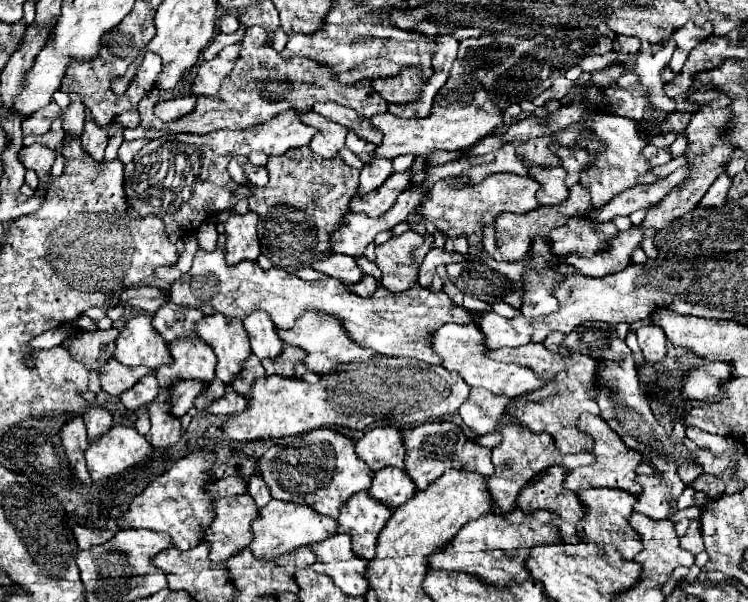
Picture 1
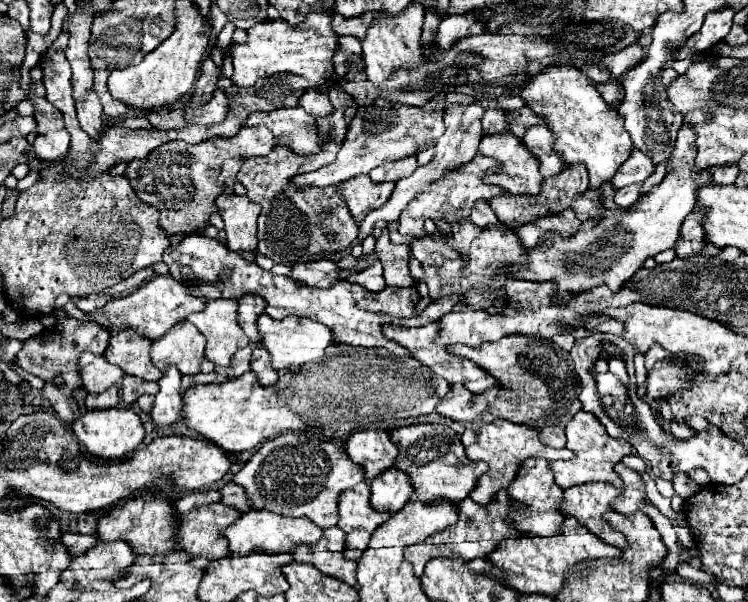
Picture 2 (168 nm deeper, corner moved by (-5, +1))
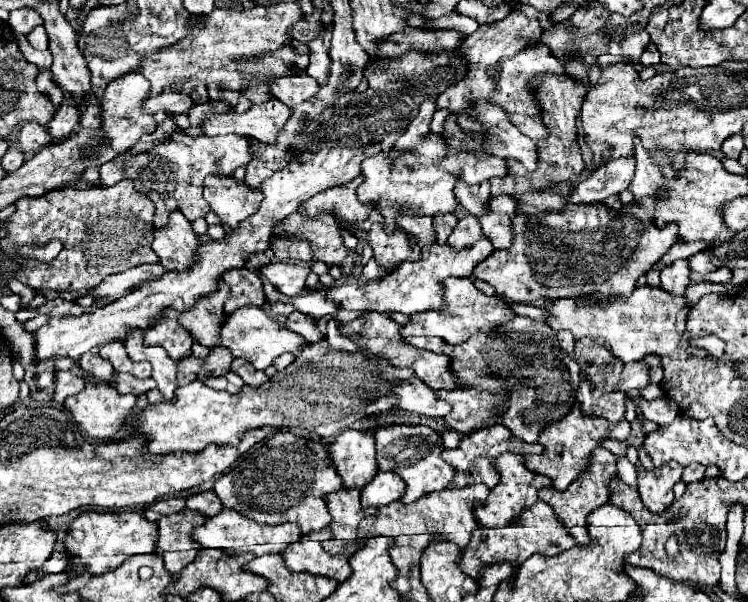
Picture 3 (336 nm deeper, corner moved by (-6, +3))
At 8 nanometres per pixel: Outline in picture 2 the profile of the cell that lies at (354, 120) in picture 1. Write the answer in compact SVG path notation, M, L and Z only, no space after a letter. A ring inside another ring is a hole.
M308 90L308 92L304 92L304 96L302 96L302 100L300 100L300 106L302 106L308 114L312 114L312 116L316 116L316 118L330 118L332 112L334 112L334 106L330 104L328 96L322 94L322 92L318 92L318 90Z

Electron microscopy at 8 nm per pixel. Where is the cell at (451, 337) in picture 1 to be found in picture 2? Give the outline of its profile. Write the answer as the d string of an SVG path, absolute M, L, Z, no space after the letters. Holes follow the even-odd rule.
M438 322L426 324L426 326L422 326L422 328L402 328L402 326L390 324L388 328L384 328L384 334L386 334L390 340L396 340L396 342L402 344L404 348L408 348L416 360L420 360L422 364L430 366L438 376L446 378L446 380L452 382L452 384L460 382L460 384L464 384L470 392L480 392L480 394L486 392L488 388L500 388L500 382L498 382L494 376L490 376L484 368L480 368L478 364L470 362L468 358L460 358L460 356L448 352L446 346L436 344L436 338L438 338L438 334L440 334L440 324L438 324Z

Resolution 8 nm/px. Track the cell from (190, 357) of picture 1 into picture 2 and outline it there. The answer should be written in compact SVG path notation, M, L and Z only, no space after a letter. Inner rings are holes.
M182 320L176 328L172 328L172 332L166 332L160 340L154 340L150 356L160 372L166 372L166 368L174 364L182 374L200 374L200 364L206 360L204 346L204 334L200 334L194 324Z

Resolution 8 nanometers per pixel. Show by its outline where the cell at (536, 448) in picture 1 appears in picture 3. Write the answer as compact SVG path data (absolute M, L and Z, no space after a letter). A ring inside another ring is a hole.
M489 426L489 428L481 428L469 436L463 436L459 440L459 446L453 450L443 450L441 456L445 462L449 462L455 468L455 478L449 482L449 486L471 486L471 484L485 484L489 488L493 488L499 478L497 472L493 470L491 458L497 458L501 452L517 452L517 454L541 454L541 446L539 444L525 444L517 438L513 438L513 434L509 434L509 430L505 430L505 426Z

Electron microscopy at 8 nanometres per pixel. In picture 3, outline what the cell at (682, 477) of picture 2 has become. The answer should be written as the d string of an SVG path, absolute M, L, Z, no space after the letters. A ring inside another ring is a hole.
M667 462L653 470L645 470L641 464L637 466L637 490L651 512L661 512L673 502L673 484L681 480L681 472L683 466L677 462Z

